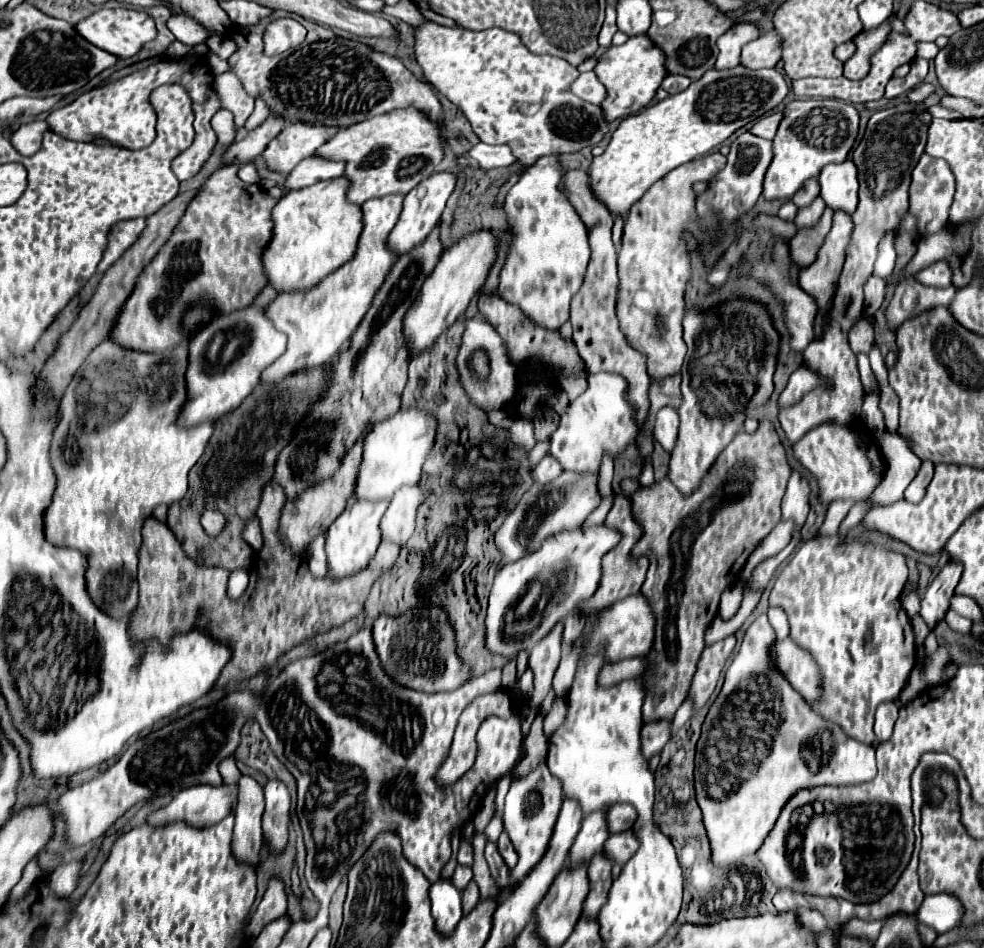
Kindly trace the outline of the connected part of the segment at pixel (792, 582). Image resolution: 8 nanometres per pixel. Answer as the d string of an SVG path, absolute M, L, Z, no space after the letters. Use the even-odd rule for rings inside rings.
M813 537L803 543L791 561L779 573L769 603L783 607L789 617L789 637L809 651L819 665L821 697L809 701L809 707L823 719L841 725L841 729L857 741L873 741L873 717L881 703L897 701L911 669L915 667L915 637L911 619L901 607L901 591L907 581L905 557L863 541L837 543L837 537Z

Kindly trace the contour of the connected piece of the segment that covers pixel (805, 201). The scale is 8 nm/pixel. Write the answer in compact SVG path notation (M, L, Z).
M811 177L811 179L793 195L791 201L793 201L797 207L807 207L817 195L819 195L819 181L817 181L817 177Z

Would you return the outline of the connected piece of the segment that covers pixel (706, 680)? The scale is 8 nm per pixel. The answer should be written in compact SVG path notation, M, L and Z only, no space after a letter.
M729 635L723 641L715 643L713 647L705 647L705 651L701 653L701 659L687 695L693 701L693 711L699 711L709 701L719 681L719 673L735 649L735 643L737 643L735 635Z

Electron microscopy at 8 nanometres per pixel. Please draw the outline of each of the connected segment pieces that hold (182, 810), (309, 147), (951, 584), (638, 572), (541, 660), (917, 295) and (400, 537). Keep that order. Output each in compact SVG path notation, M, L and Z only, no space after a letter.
M197 785L197 787L181 789L169 805L159 807L157 811L151 811L147 815L147 825L161 827L161 825L167 825L173 821L185 821L195 827L209 827L209 825L219 823L227 815L231 815L235 811L235 805L237 805L237 785L221 785L221 787Z
M285 125L263 151L267 169L277 173L293 171L299 161L311 157L335 131L337 129L313 129L311 125Z
M949 561L939 575L933 579L933 583L927 587L923 599L921 599L921 611L919 615L925 619L929 627L935 627L949 609L949 599L953 597L953 589L961 577L961 565Z
M611 549L607 555L607 559L603 557L603 573L597 591L581 605L587 613L609 607L629 595L637 595L645 581L645 573L649 569L647 555L643 555L635 565L617 565L617 549Z
M563 619L529 651L529 667L535 673L535 689L533 689L535 705L539 705L551 691L553 675L561 659L561 643L563 643Z
M905 279L897 285L893 299L885 307L885 317L888 325L896 329L905 319L915 317L925 309L933 309L937 305L951 305L955 299L955 287L929 287L915 279Z
M417 485L399 489L395 497L389 501L389 507L381 519L381 539L387 539L403 547L413 533L415 513L419 505L421 489Z

